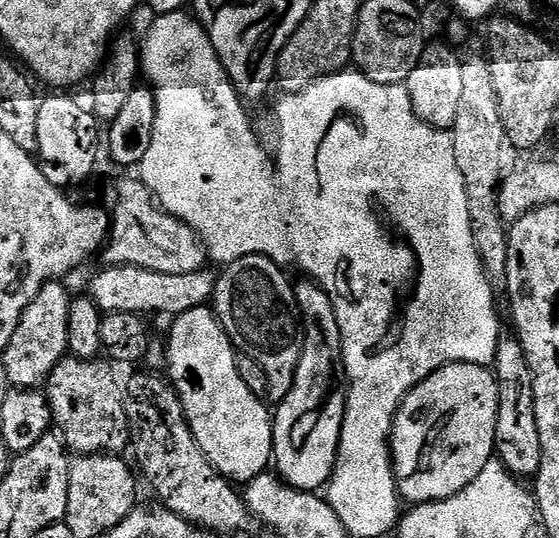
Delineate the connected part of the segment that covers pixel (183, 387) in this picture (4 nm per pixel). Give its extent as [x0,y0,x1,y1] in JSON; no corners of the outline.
[164,306,274,482]

